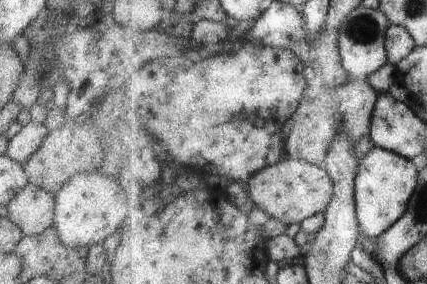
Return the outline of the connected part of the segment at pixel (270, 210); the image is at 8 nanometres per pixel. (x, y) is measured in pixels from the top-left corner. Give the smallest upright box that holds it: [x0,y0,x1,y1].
[248,158,334,225]

